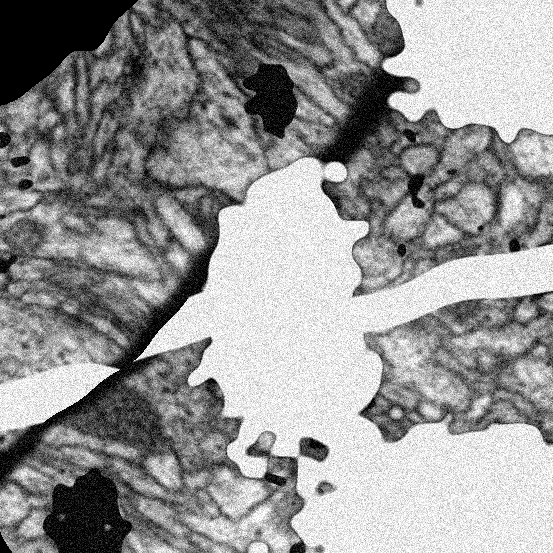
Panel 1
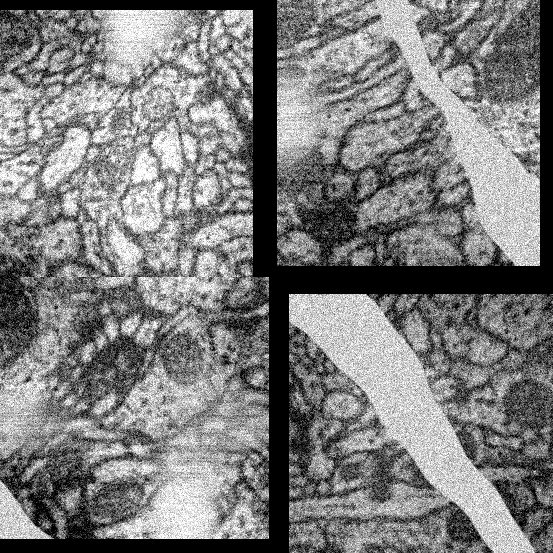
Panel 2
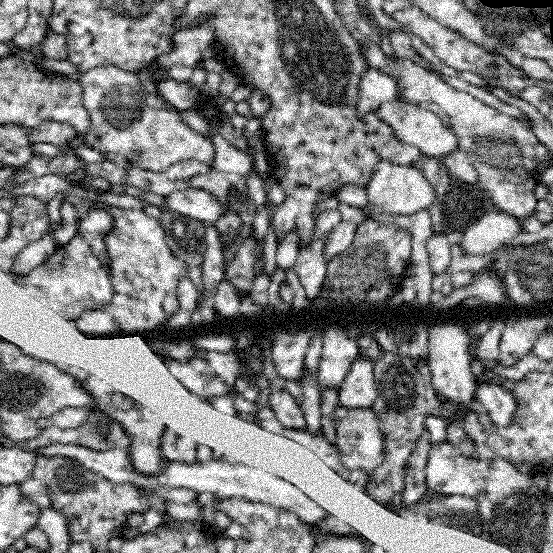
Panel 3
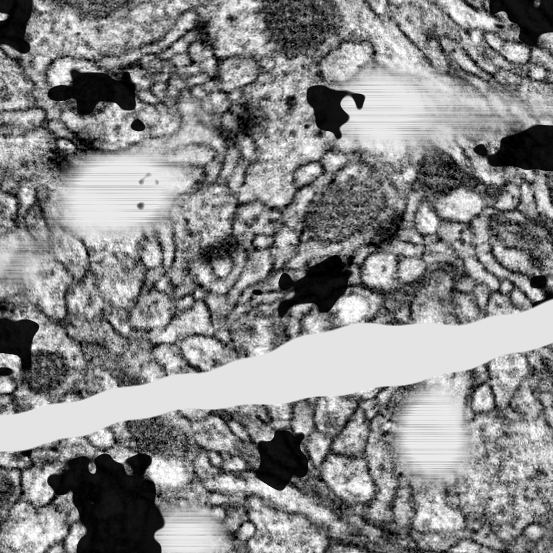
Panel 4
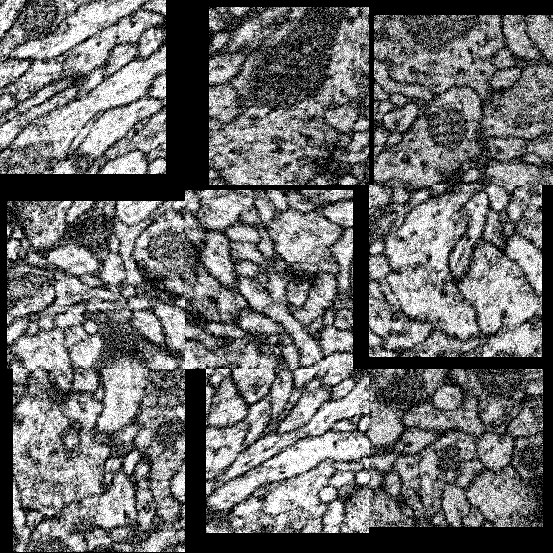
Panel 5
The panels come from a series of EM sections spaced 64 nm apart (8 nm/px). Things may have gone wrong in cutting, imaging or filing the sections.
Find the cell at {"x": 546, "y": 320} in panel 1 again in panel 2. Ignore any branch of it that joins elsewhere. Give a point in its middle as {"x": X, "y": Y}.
{"x": 66, "y": 157}

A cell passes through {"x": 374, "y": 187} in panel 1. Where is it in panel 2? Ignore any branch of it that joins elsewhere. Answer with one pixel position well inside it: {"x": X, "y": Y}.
{"x": 191, "y": 147}

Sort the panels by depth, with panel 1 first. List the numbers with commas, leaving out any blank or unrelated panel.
1, 2, 3, 5, 4

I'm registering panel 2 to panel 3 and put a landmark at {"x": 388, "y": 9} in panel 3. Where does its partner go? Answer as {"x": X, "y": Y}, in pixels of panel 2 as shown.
{"x": 449, "y": 5}

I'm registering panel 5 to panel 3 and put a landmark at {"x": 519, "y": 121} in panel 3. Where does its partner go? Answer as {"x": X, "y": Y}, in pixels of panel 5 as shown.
{"x": 10, "y": 133}

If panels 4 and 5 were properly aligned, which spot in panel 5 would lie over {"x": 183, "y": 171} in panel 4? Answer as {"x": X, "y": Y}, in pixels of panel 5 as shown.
{"x": 335, "y": 203}

